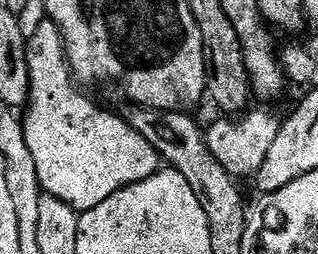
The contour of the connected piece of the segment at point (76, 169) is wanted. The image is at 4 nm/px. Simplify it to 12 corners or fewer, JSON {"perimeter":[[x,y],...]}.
{"perimeter":[[46,19],[22,113],[43,192],[77,214],[161,157],[91,101]]}

